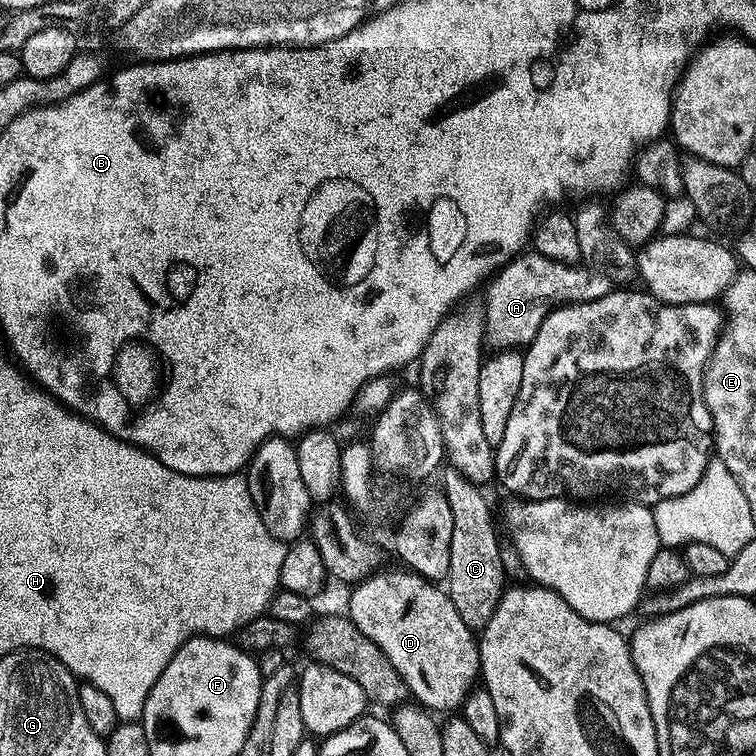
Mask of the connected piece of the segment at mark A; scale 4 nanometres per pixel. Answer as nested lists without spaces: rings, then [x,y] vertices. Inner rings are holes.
[[[529,251],[529,256],[517,254],[491,277],[486,299],[486,332],[500,343],[500,346],[527,346],[538,334],[538,326],[555,308],[562,304],[581,304],[597,300],[613,291],[611,276],[595,268],[579,263],[564,264]]]

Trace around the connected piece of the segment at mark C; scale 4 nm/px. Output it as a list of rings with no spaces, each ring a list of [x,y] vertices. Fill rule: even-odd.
[[[451,466],[445,467],[439,476],[439,487],[446,502],[450,502],[450,510],[454,514],[454,535],[450,537],[450,570],[446,577],[446,591],[462,622],[466,622],[470,629],[483,630],[490,618],[494,618],[494,610],[506,587],[502,558],[498,558],[501,537],[496,536],[492,508],[484,497],[485,489],[481,485],[467,480],[457,468]]]

